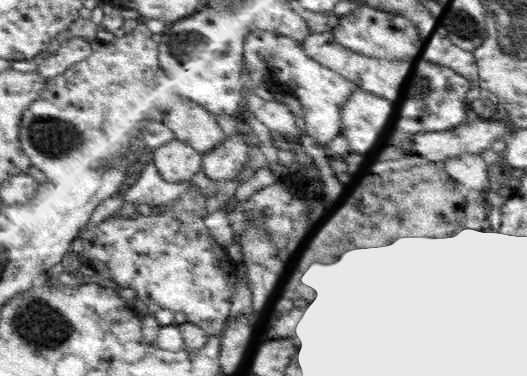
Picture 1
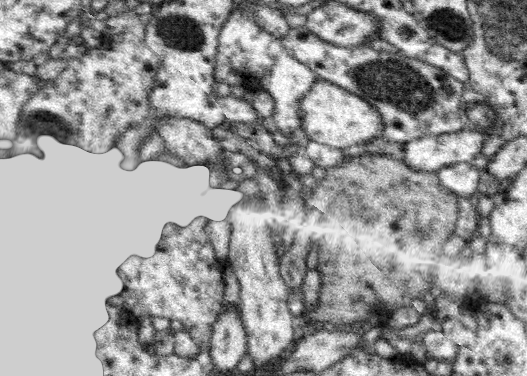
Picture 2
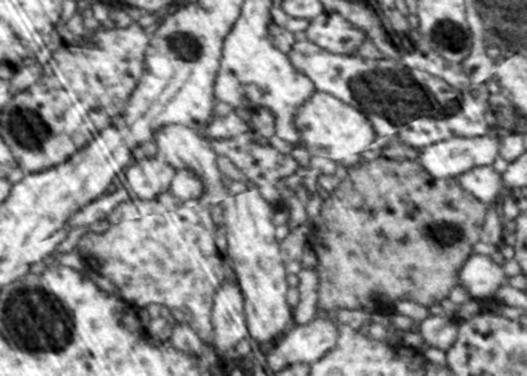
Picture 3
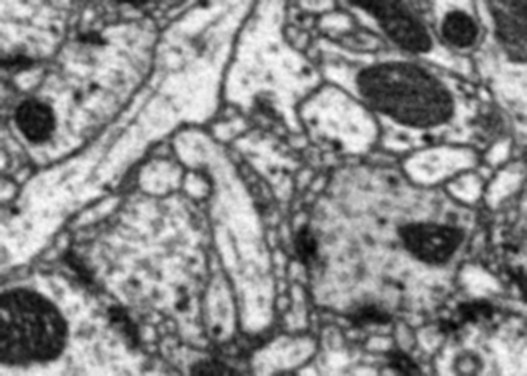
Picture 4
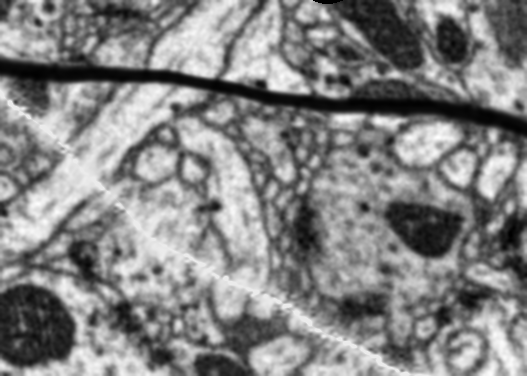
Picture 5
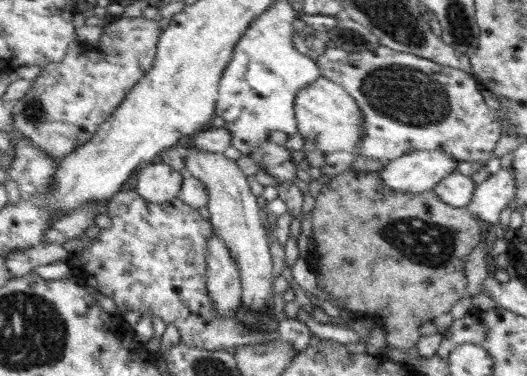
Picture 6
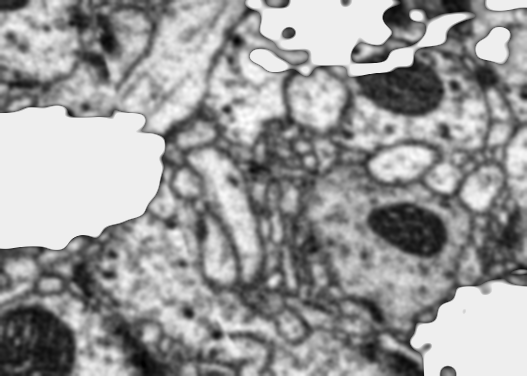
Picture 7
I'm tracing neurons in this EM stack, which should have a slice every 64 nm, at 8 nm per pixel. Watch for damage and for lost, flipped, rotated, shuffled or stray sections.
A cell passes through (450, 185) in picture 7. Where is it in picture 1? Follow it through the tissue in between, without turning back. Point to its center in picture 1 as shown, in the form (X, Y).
(470, 170)

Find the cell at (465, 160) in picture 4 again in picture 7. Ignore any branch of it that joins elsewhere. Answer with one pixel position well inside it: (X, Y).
(407, 162)

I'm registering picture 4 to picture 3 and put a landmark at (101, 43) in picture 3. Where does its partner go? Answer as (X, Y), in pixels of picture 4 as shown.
(112, 38)

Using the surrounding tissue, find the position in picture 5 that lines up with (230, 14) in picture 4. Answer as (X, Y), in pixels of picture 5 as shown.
(223, 21)

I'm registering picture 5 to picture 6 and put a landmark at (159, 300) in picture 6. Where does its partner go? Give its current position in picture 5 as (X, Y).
(165, 295)

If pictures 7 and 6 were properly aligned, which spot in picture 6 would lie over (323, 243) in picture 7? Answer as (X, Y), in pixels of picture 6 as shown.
(329, 256)

